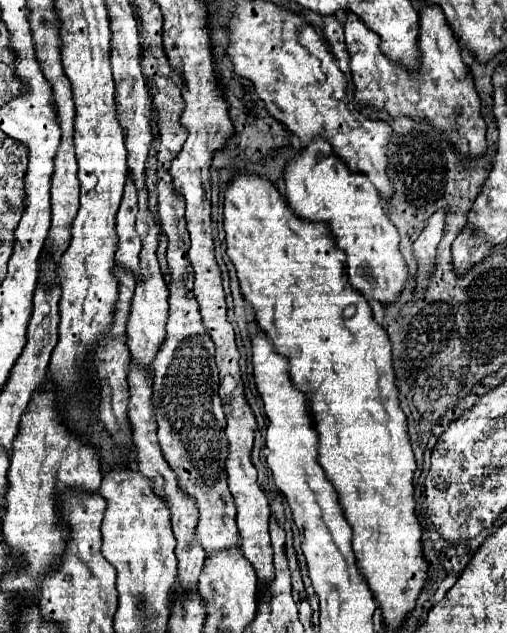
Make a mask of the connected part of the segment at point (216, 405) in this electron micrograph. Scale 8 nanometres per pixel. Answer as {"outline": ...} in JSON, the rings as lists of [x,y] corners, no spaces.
{"outline":[[[168,161],[158,165],[158,211],[160,211],[160,221],[162,221],[162,231],[168,237],[168,267],[172,281],[168,283],[170,289],[170,317],[168,317],[168,335],[166,341],[162,343],[162,349],[158,357],[154,359],[154,379],[152,379],[152,403],[154,403],[154,415],[156,415],[156,425],[158,425],[158,441],[164,453],[164,459],[172,467],[172,471],[178,477],[178,487],[190,495],[196,501],[196,507],[200,511],[200,519],[196,525],[196,541],[204,547],[206,555],[214,551],[226,551],[236,545],[240,545],[240,531],[236,527],[236,507],[234,499],[228,491],[228,479],[226,479],[226,457],[228,457],[228,439],[224,439],[224,407],[222,399],[218,395],[218,369],[214,363],[214,343],[208,337],[200,311],[198,311],[198,301],[192,291],[194,283],[194,271],[188,261],[188,229],[186,229],[186,219],[184,219],[184,197],[174,189],[172,185],[172,175],[170,175],[170,165]]]}

